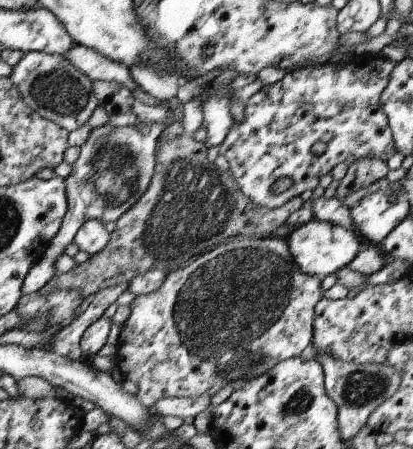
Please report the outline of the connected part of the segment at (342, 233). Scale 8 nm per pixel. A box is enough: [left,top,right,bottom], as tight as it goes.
[285,218,365,278]

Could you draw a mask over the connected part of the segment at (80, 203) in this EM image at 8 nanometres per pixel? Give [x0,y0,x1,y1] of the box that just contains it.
[21,122,165,296]

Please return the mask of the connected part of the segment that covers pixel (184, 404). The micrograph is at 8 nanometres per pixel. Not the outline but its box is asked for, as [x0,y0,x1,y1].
[151,394,211,418]

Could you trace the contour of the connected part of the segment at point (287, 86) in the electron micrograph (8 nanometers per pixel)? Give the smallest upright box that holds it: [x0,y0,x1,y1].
[217,54,397,210]

